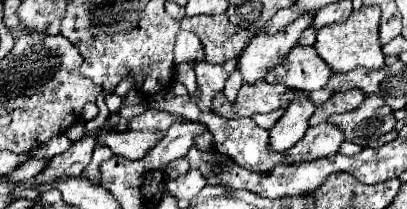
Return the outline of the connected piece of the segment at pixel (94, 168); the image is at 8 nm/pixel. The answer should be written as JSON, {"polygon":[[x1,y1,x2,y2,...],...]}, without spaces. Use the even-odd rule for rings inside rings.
{"polygon":[[94,154,94,160,88,164,88,168,86,168,86,170,82,170,80,178,90,180,90,182,94,182,94,184,98,184,98,182,100,182,100,168,98,168,98,166,100,166,100,164,96,162,96,154]]}

